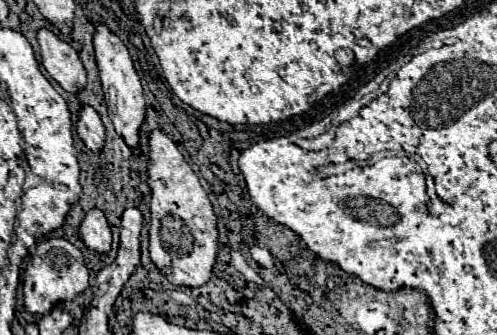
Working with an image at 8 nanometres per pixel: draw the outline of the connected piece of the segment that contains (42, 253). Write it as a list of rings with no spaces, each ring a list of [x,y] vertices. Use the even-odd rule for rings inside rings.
[[[47,238],[37,244],[31,260],[25,266],[23,300],[31,314],[47,314],[57,302],[77,298],[89,284],[89,272],[83,264],[83,254],[65,238]]]

